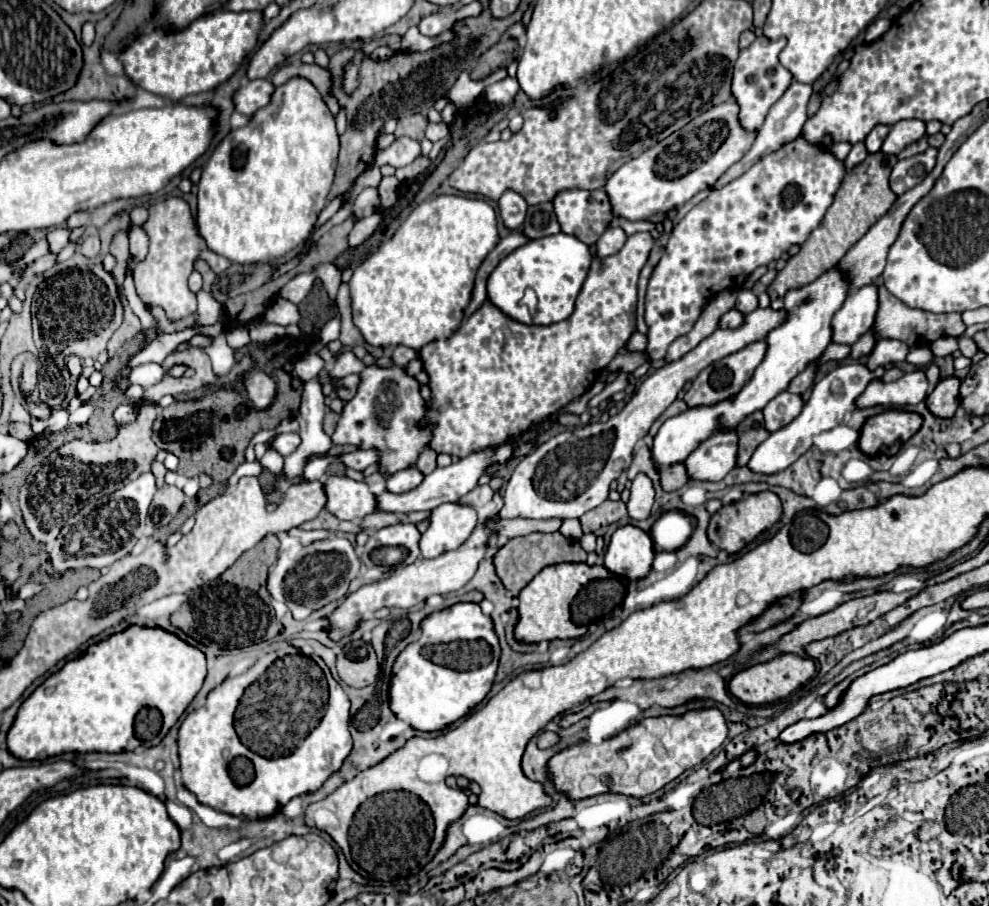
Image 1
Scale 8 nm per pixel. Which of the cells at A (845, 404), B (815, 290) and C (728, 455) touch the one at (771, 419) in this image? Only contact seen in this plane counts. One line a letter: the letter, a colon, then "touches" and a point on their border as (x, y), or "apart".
A: touches (789, 422)
B: touches (773, 398)
C: apart

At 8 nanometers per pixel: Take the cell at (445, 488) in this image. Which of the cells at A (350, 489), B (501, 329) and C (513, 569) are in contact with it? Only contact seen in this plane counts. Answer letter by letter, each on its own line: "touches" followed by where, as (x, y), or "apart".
A: touches (375, 500)
B: touches (488, 448)
C: apart

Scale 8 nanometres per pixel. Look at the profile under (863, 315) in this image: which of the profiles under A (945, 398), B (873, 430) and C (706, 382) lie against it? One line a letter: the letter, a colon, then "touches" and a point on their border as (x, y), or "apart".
A: apart
B: apart
C: apart

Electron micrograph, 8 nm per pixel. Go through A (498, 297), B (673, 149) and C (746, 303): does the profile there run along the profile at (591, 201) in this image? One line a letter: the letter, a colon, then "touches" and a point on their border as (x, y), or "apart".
A: touches (576, 237)
B: touches (609, 201)
C: apart

